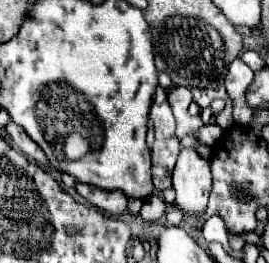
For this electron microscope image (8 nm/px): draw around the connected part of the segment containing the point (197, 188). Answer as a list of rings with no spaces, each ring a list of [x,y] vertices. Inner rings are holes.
[[[183,148],[173,170],[173,188],[177,192],[177,208],[189,216],[205,214],[211,190],[209,164],[191,148]]]

